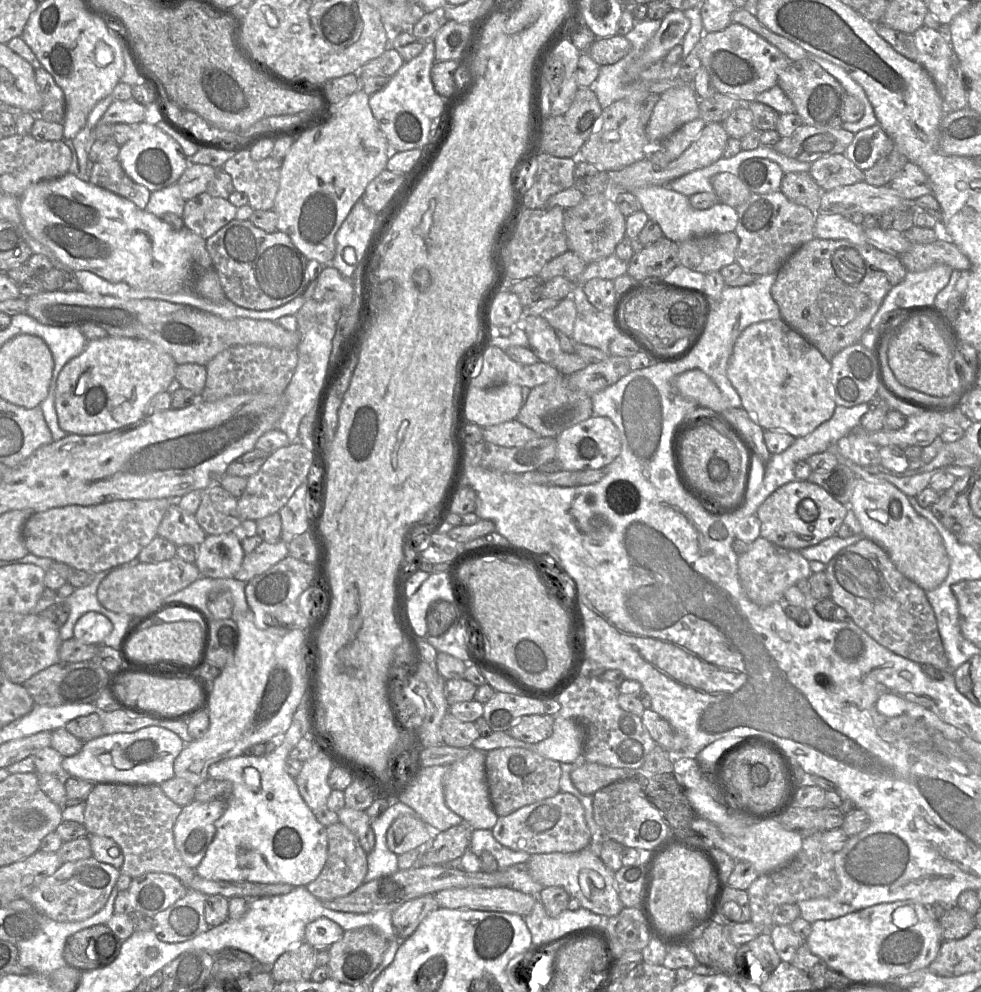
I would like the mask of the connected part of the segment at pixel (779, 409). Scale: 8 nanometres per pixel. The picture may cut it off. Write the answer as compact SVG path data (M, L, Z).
M782 319L751 324L735 342L727 376L741 397L742 407L764 430L783 431L795 438L812 433L829 420L837 406L832 398L831 363L821 352Z

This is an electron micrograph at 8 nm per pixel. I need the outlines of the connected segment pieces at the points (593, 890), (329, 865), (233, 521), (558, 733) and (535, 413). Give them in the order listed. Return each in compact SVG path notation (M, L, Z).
M588 848L572 853L530 854L526 866L534 881L543 887L563 888L570 897L580 902L581 907L595 914L610 918L618 915L625 908L616 889L615 873Z
M342 823L326 827L328 851L326 863L318 877L306 885L308 891L320 901L327 901L350 894L364 883L367 873L367 854L358 838Z
M219 483L202 491L195 518L207 535L231 533L244 521L237 509L237 498Z
M554 716L552 734L535 743L531 751L560 763L577 764L582 760L586 731L581 722Z
M560 376L547 383L533 387L517 420L537 432L540 436L557 437L567 428L593 415L592 396L582 390L572 389L566 376Z

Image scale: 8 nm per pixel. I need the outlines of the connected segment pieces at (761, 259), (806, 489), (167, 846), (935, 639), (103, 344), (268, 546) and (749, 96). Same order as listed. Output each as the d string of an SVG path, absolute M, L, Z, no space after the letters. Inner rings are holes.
M781 190L765 194L751 193L748 199L735 209L738 214L738 222L734 232L739 238L735 261L745 273L756 275L777 274L785 262L803 244L815 238L814 227L817 212L790 201Z
M795 480L777 488L759 506L760 536L778 546L801 550L836 535L844 523L848 506L834 499L824 488L808 480Z
M100 783L95 785L85 802L84 825L88 834L111 838L121 847L124 854L121 872L131 878L153 872L168 873L188 888L196 875L195 869L184 862L174 841L174 826L182 808L163 792L160 785Z
M862 538L839 551L825 567L830 582L830 598L844 608L851 620L880 645L920 665L929 664L942 672L949 671L949 662L938 631L937 620L926 592L898 571L885 549L875 541Z
M107 336L90 340L85 350L61 370L55 392L59 426L68 434L95 435L123 428L145 417L145 408L158 393L168 390L176 379L178 364L168 353L147 340Z
M279 540L276 543L262 542L252 552L245 554L241 567L234 578L249 582L270 567L288 556L288 543Z
M733 22L722 31L704 33L691 52L699 57L717 92L733 96L741 102L755 101L758 94L778 84L779 72L792 61L753 30Z

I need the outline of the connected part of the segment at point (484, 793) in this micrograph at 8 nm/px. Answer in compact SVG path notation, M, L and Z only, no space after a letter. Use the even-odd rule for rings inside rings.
M471 747L471 751L465 758L450 765L444 778L445 804L471 829L492 830L499 818L493 809L486 780L485 757L487 752Z

